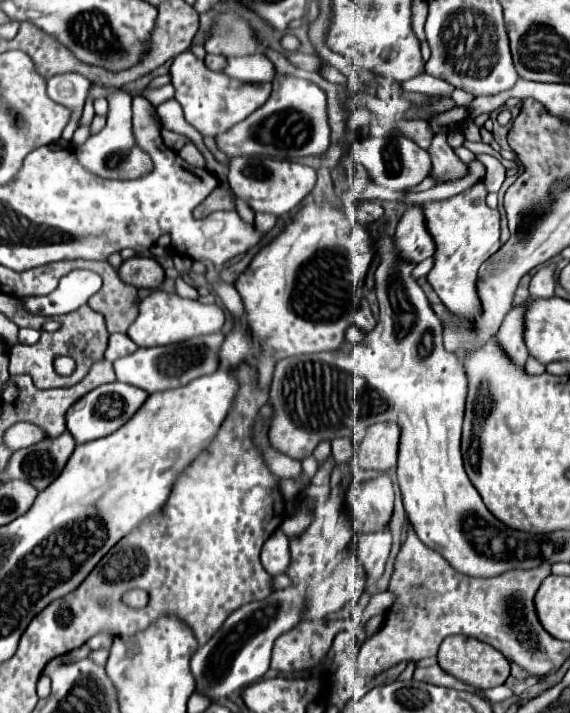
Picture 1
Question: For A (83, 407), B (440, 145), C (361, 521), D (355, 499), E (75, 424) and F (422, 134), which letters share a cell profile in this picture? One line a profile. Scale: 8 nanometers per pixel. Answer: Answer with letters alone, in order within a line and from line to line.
A E
B
C D
F

